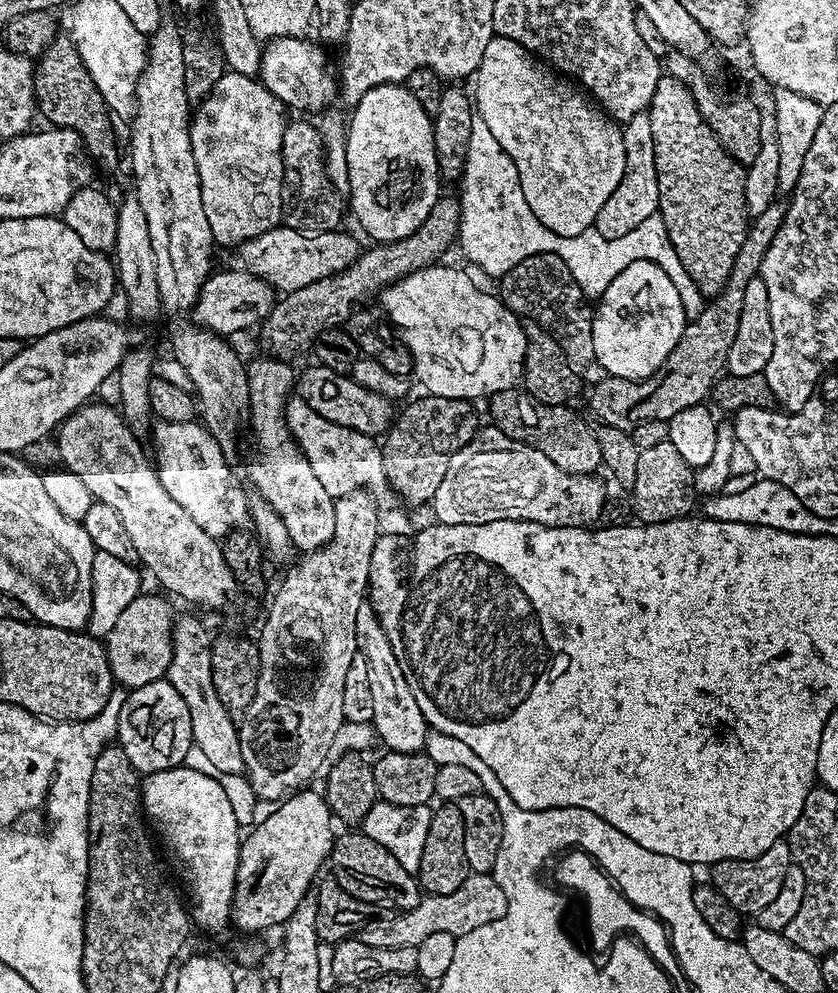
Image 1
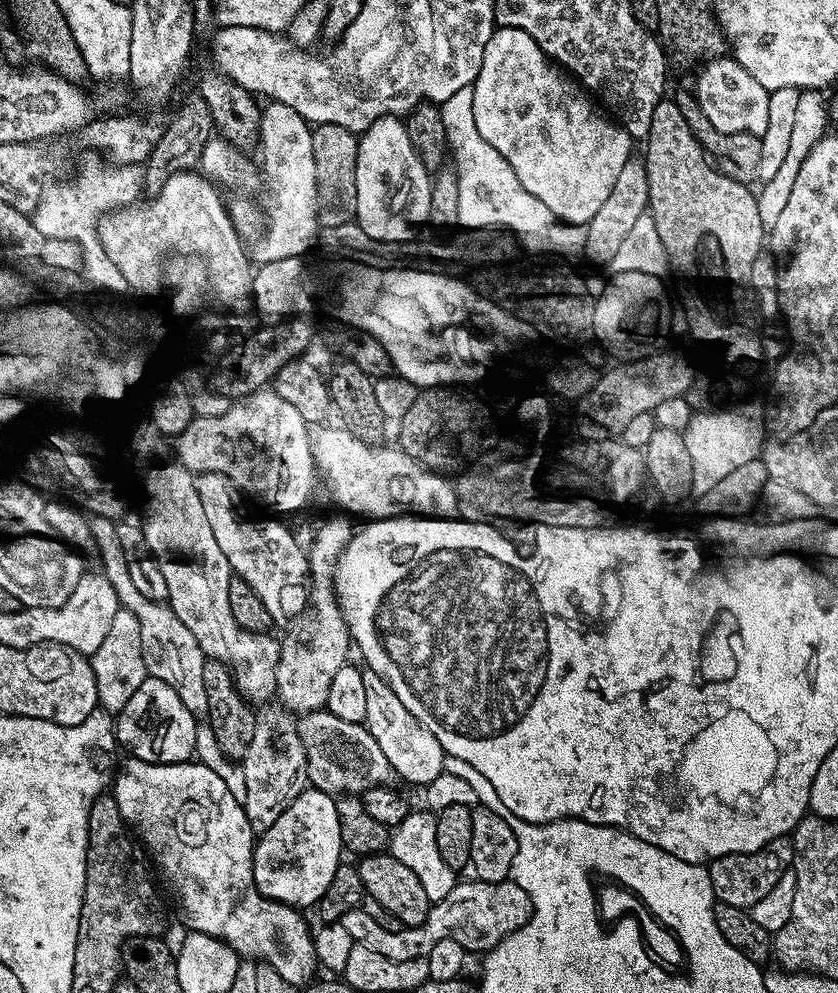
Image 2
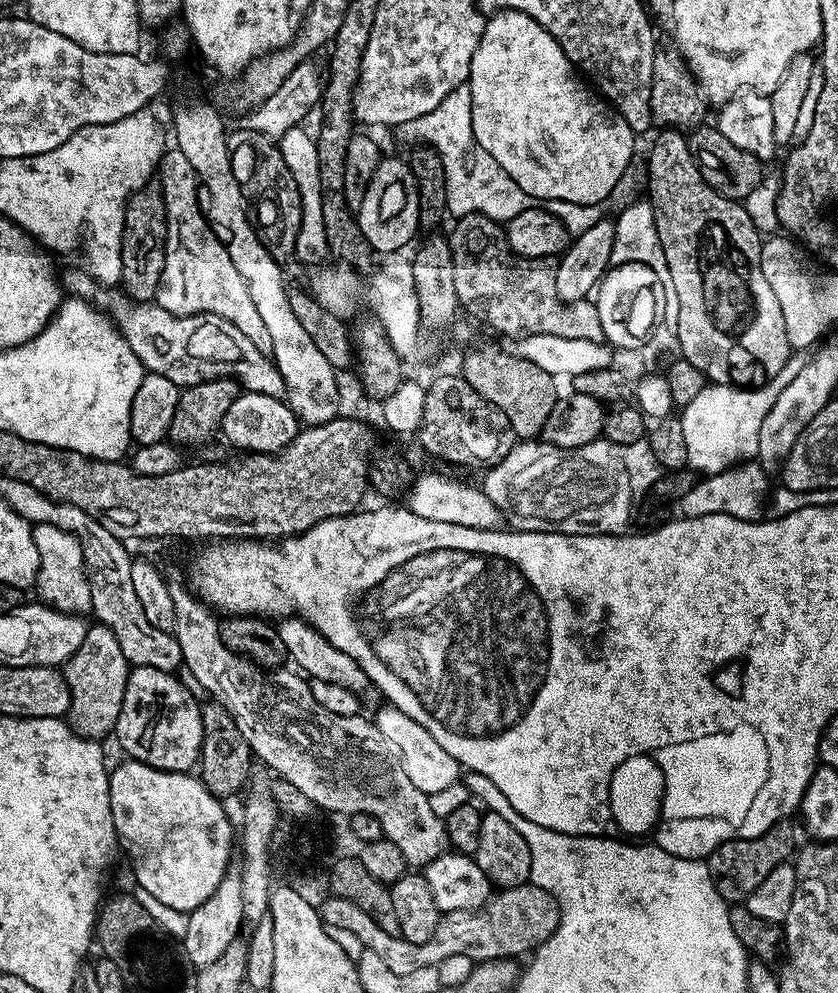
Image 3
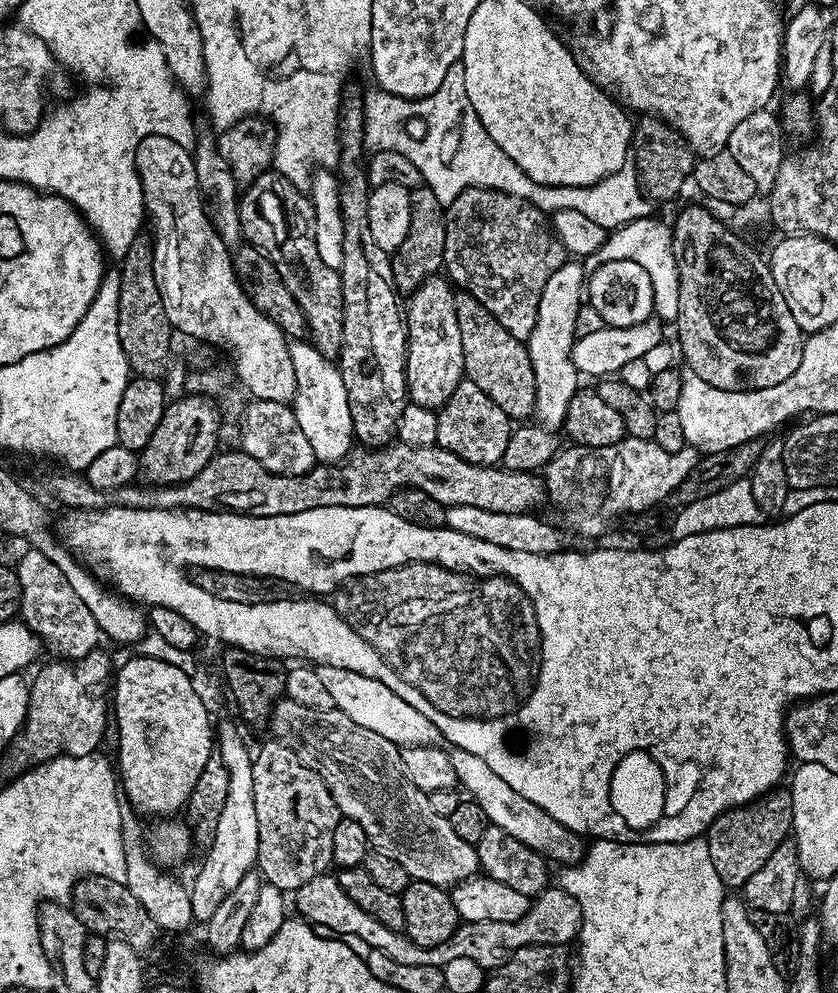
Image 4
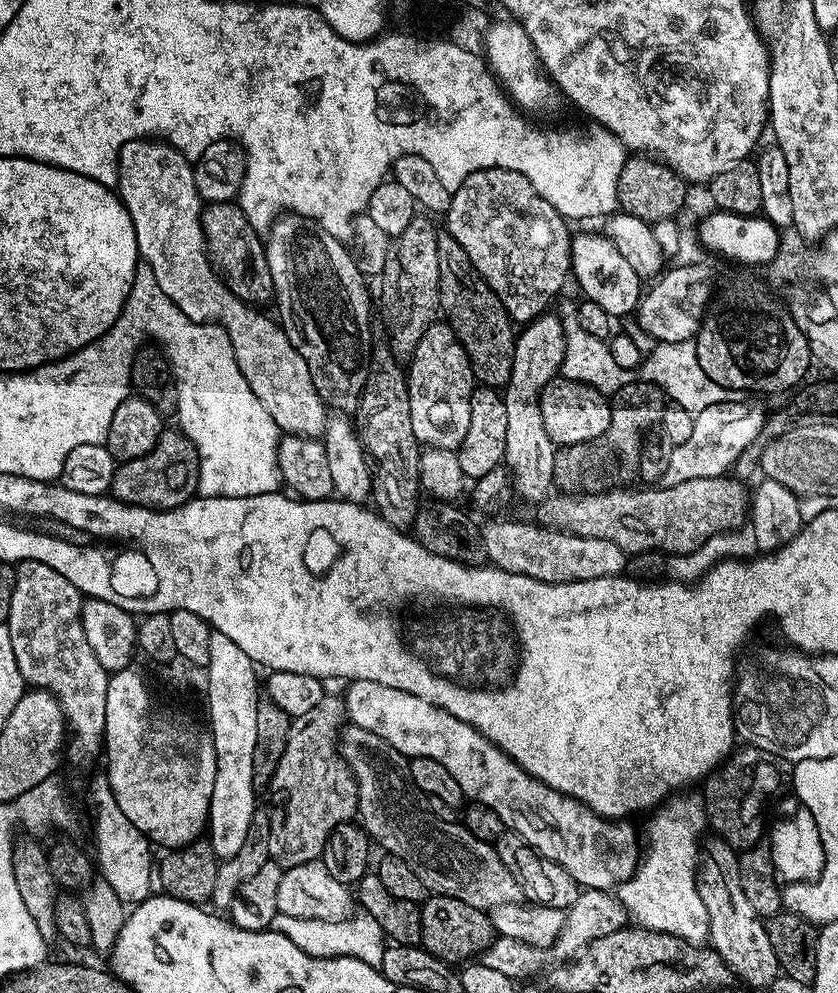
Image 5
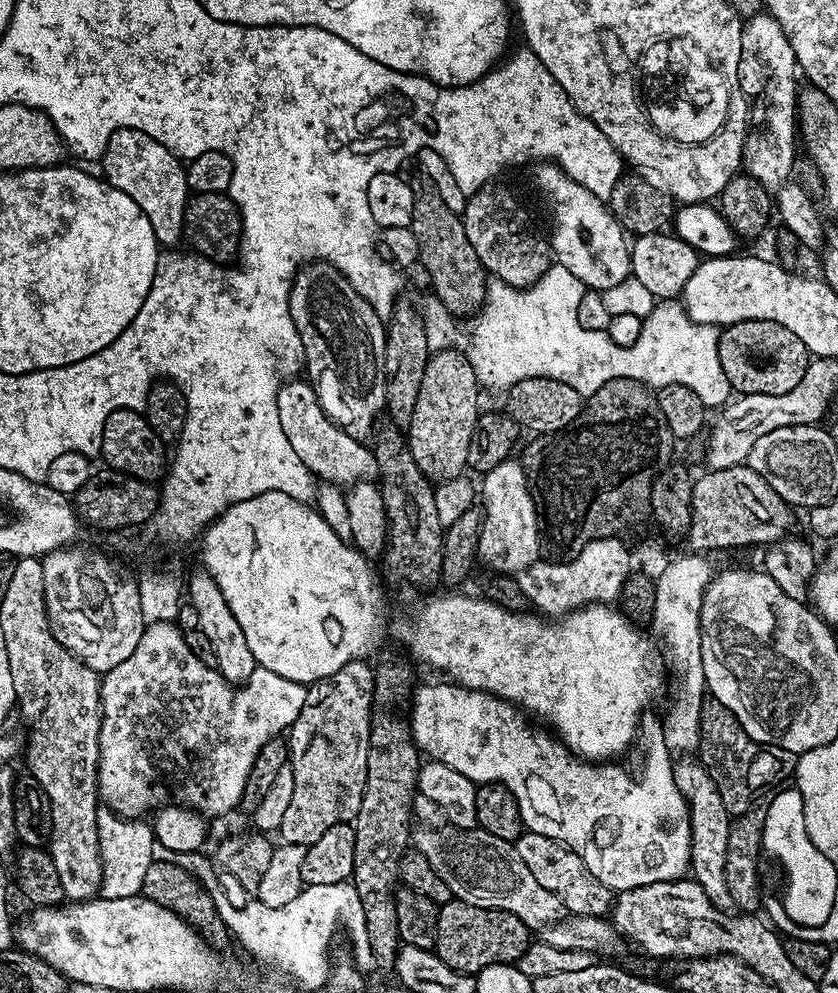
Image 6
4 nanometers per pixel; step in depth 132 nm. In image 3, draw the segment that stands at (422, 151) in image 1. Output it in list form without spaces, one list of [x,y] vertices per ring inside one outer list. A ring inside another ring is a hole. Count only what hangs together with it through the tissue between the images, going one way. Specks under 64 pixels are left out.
[[[381,159],[368,180],[358,209],[358,219],[373,253],[396,252],[415,238],[420,228],[420,186],[403,159]]]

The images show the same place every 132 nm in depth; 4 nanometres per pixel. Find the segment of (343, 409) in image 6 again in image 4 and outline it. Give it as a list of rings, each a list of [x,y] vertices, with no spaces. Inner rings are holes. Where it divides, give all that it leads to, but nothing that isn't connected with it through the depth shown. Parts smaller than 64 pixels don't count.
[[[265,186],[260,191],[260,208],[252,204],[252,212],[240,212],[240,234],[247,243],[253,244],[259,252],[263,252],[278,270],[282,282],[286,282],[290,294],[294,294],[294,302],[302,310],[302,314],[308,323],[308,336],[323,356],[335,357],[342,346],[342,334],[344,333],[344,299],[342,298],[342,282],[340,273],[322,262],[318,254],[318,246],[313,232],[313,205],[311,199],[303,191],[288,190],[283,192],[280,188]]]

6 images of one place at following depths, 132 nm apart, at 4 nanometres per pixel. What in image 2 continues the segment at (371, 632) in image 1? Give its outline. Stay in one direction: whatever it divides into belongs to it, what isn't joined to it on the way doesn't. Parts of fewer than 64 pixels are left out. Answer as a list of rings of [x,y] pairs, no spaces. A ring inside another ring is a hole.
[[[369,671],[365,675],[366,682],[366,718],[364,724],[368,732],[382,746],[382,754],[386,754],[386,762],[390,762],[393,773],[402,776],[412,784],[425,786],[434,782],[439,775],[445,773],[444,747],[438,742],[436,733],[423,720],[414,718],[406,706],[402,706],[395,688],[391,688],[378,674]]]

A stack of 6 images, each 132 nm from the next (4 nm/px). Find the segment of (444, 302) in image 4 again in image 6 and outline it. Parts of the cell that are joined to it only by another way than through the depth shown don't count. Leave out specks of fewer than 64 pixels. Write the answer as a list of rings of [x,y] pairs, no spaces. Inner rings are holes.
[[[449,346],[431,353],[413,420],[406,429],[410,454],[414,454],[414,462],[418,462],[418,470],[422,470],[427,480],[441,482],[454,479],[468,468],[470,438],[474,438],[476,417],[482,411],[480,392],[478,374],[463,351]]]

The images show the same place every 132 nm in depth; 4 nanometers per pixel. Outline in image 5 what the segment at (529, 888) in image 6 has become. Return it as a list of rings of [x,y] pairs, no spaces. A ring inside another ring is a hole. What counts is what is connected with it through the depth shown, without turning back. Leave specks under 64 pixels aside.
[[[348,726],[339,733],[338,751],[348,764],[353,776],[356,777],[356,806],[359,823],[377,845],[380,843],[384,847],[385,853],[402,858],[402,862],[406,862],[406,866],[410,866],[410,870],[418,874],[421,882],[428,887],[429,893],[458,898],[470,906],[485,910],[491,910],[503,904],[521,903],[520,885],[516,883],[512,872],[506,870],[502,858],[498,858],[495,847],[489,841],[474,838],[474,834],[470,834],[470,830],[466,830],[463,823],[437,820],[427,811],[419,812],[416,809],[418,792],[405,767],[406,758],[398,750],[394,750],[390,742],[378,738],[378,734],[370,730]]]

